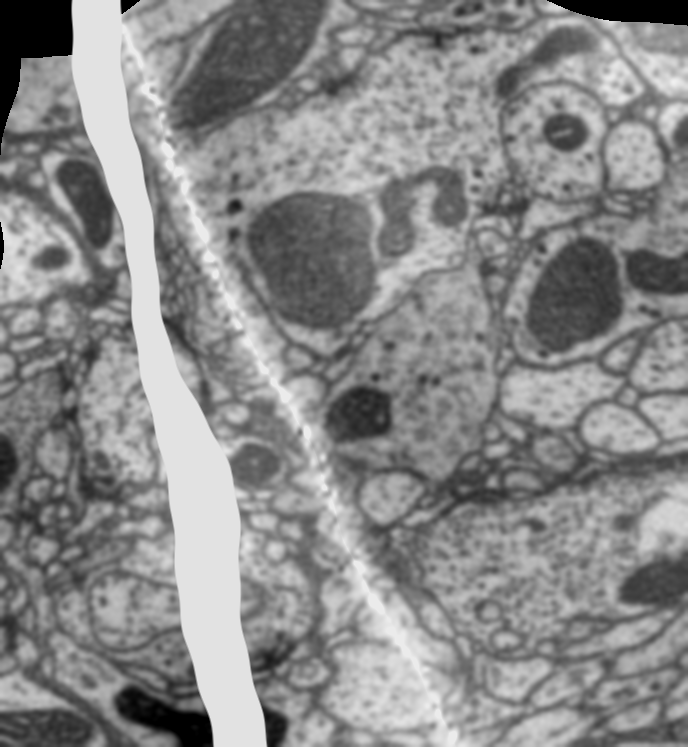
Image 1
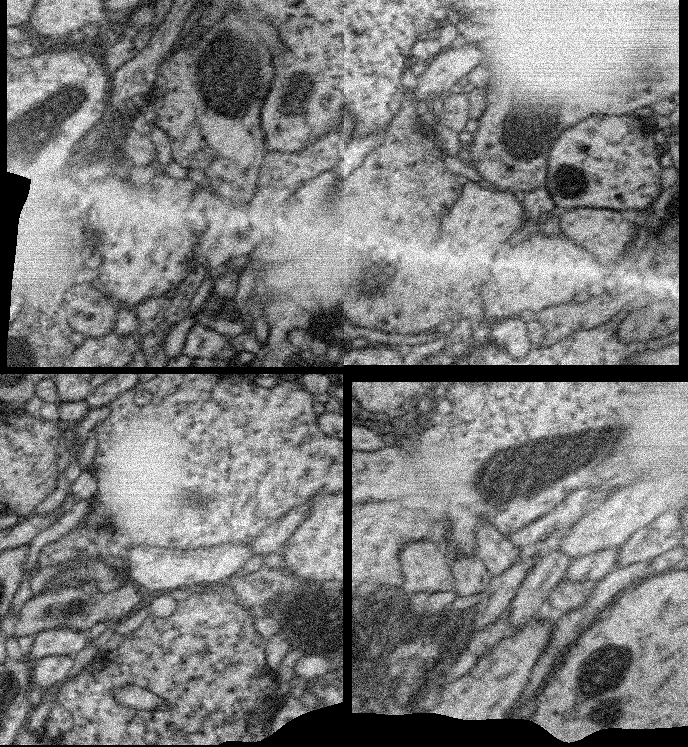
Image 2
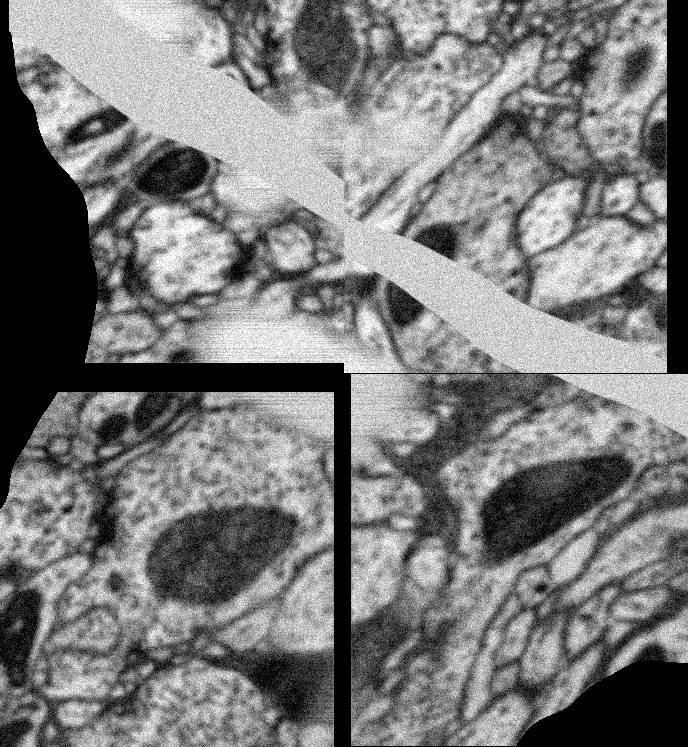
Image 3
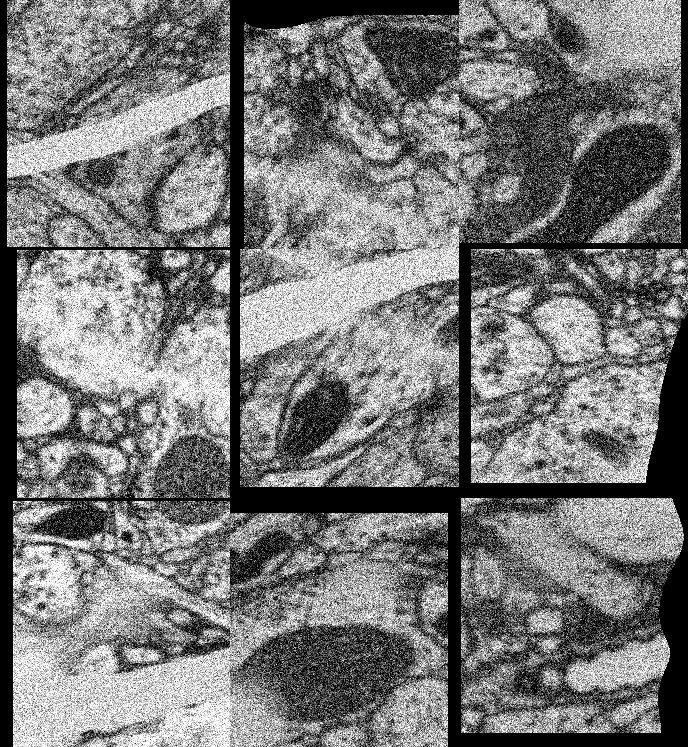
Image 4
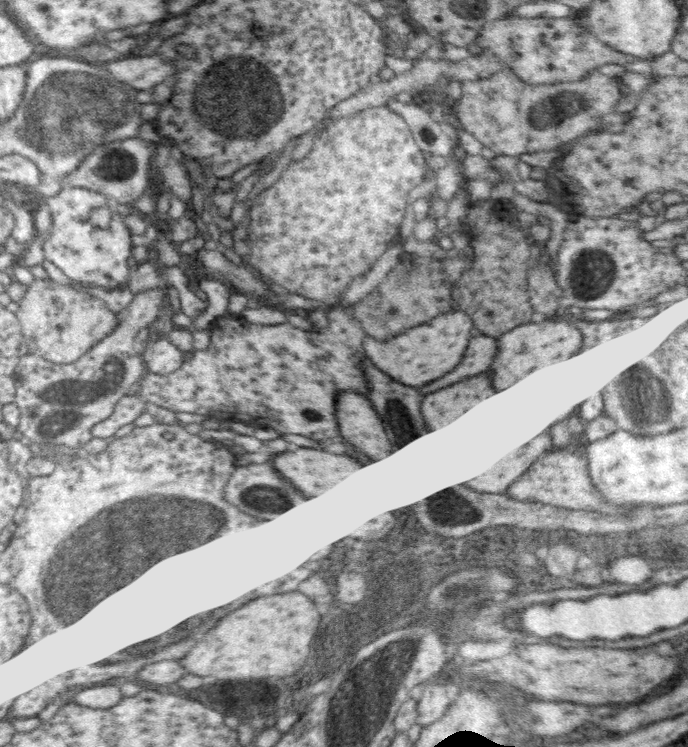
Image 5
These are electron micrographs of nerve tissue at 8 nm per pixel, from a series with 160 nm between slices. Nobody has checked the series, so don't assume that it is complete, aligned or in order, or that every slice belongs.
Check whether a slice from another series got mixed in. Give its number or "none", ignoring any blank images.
none

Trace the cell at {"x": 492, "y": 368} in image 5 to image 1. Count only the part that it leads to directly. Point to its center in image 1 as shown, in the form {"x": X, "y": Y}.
{"x": 674, "y": 416}

